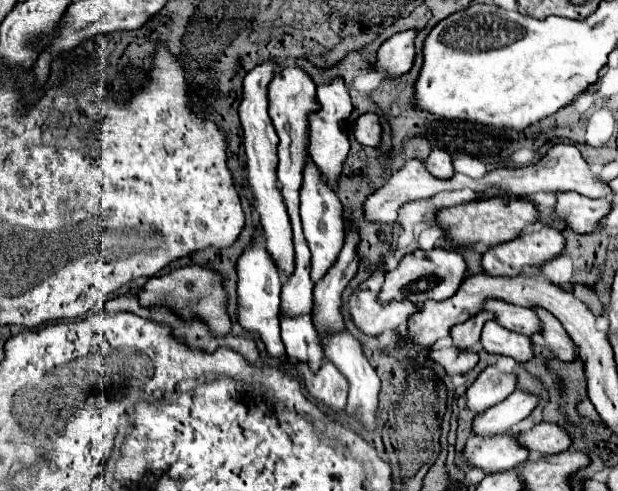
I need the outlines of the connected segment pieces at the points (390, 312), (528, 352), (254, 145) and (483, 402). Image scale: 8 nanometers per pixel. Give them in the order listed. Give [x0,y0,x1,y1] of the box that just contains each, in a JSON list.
[[350,289,422,335],[482,321,534,361],[238,61,294,277],[468,365,518,413]]

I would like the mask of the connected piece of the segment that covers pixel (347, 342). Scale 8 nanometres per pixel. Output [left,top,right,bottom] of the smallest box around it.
[322,331,380,431]

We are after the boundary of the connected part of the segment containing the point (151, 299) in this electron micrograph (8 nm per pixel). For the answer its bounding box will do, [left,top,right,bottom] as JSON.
[138,265,232,335]

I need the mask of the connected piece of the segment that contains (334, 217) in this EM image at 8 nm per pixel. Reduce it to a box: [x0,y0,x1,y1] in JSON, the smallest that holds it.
[300,159,344,283]

